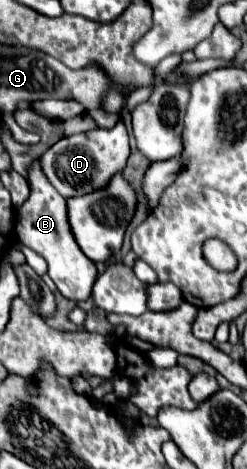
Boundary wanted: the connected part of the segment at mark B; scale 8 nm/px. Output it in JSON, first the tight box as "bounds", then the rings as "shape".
{"bounds":[16,160,98,302],"shape":[[[34,160],[32,168],[28,168],[28,184],[30,184],[30,196],[16,214],[16,234],[24,246],[32,248],[48,262],[48,276],[52,278],[52,282],[56,284],[58,292],[64,298],[76,302],[86,300],[92,294],[98,270],[94,262],[82,254],[70,232],[66,200],[52,188],[52,184],[48,184],[48,178],[40,168],[40,160]]]}

